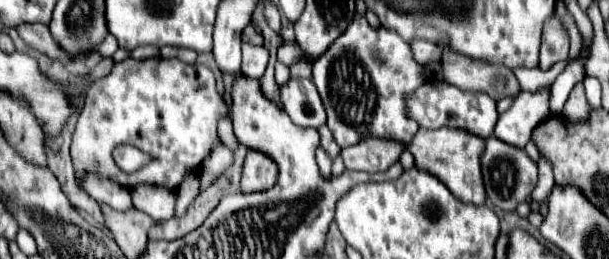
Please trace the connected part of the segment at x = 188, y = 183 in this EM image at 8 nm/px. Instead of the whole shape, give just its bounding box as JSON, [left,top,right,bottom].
[174,173,201,217]

